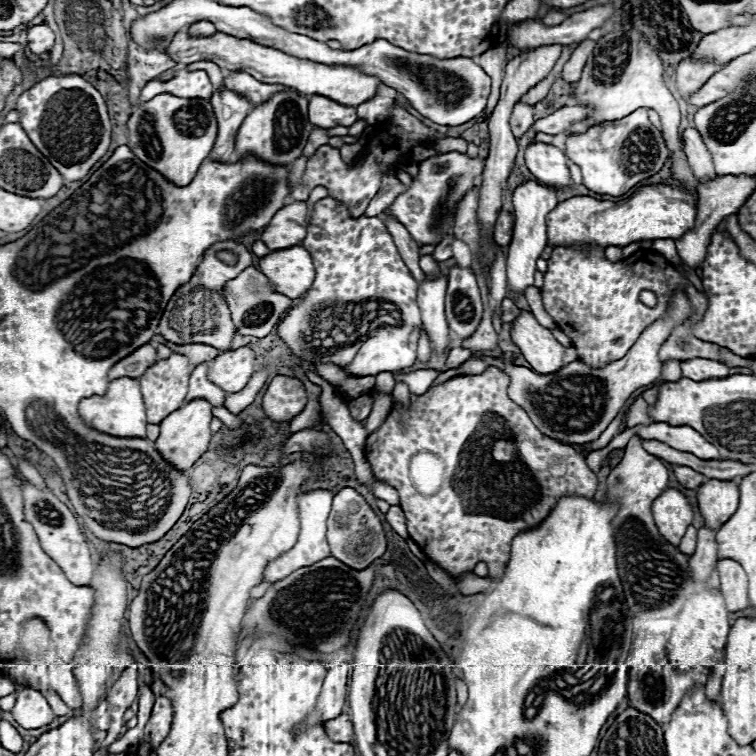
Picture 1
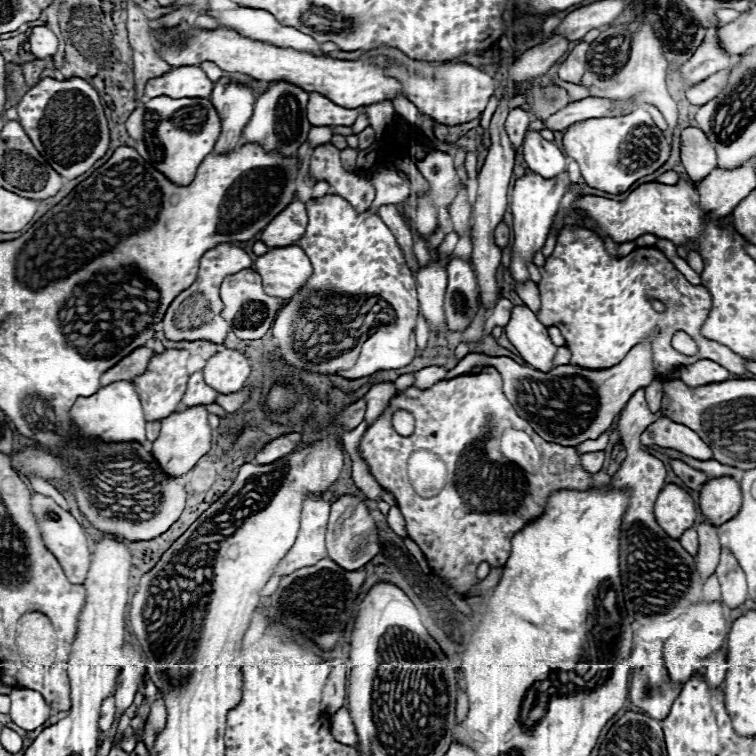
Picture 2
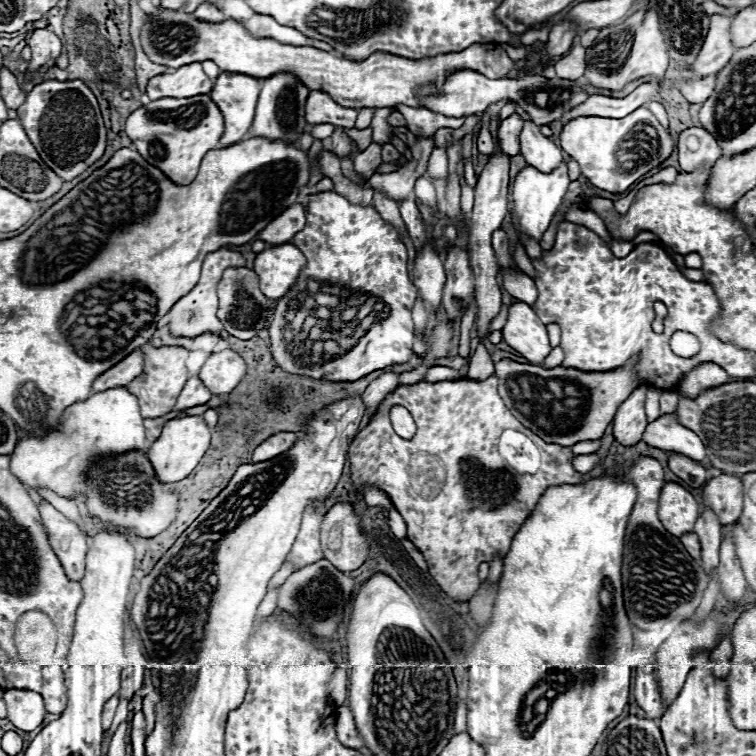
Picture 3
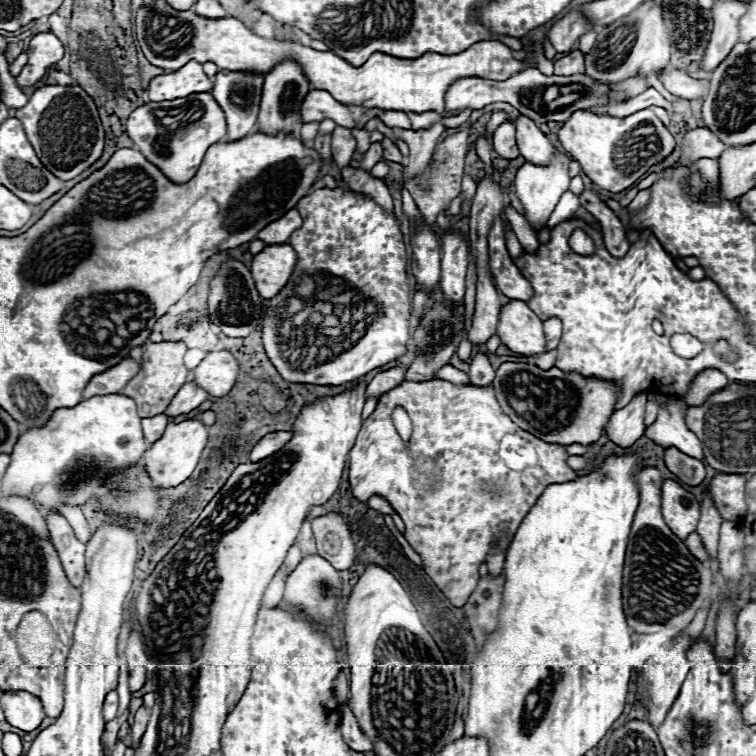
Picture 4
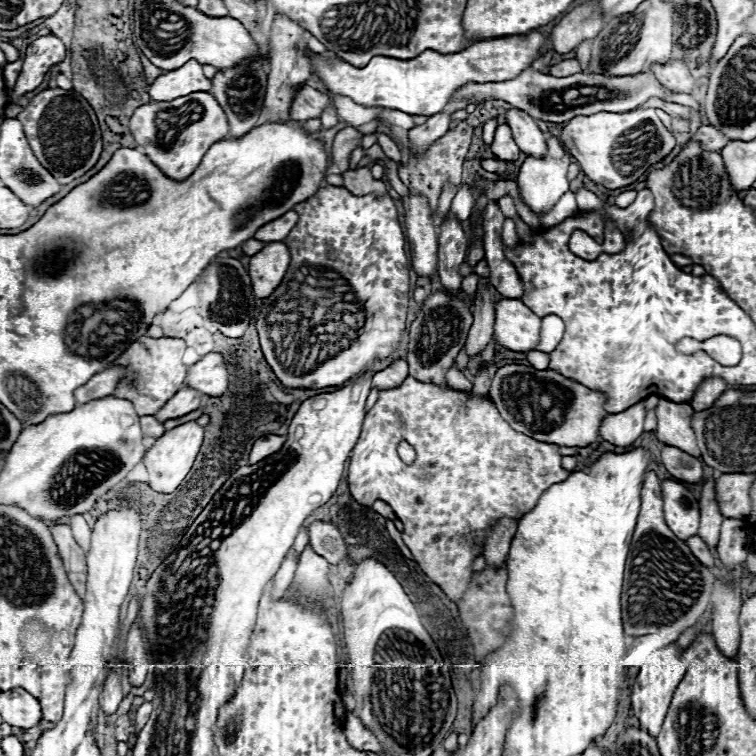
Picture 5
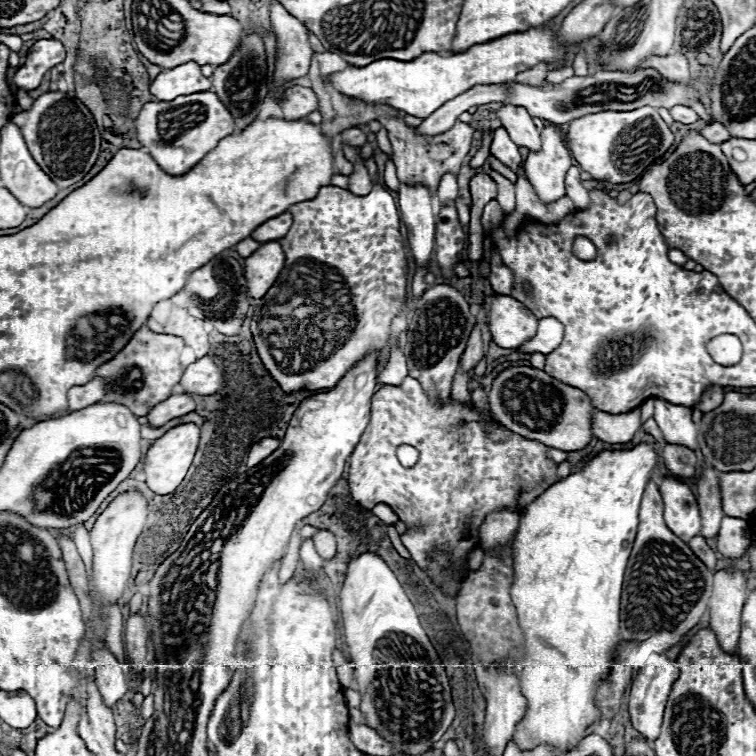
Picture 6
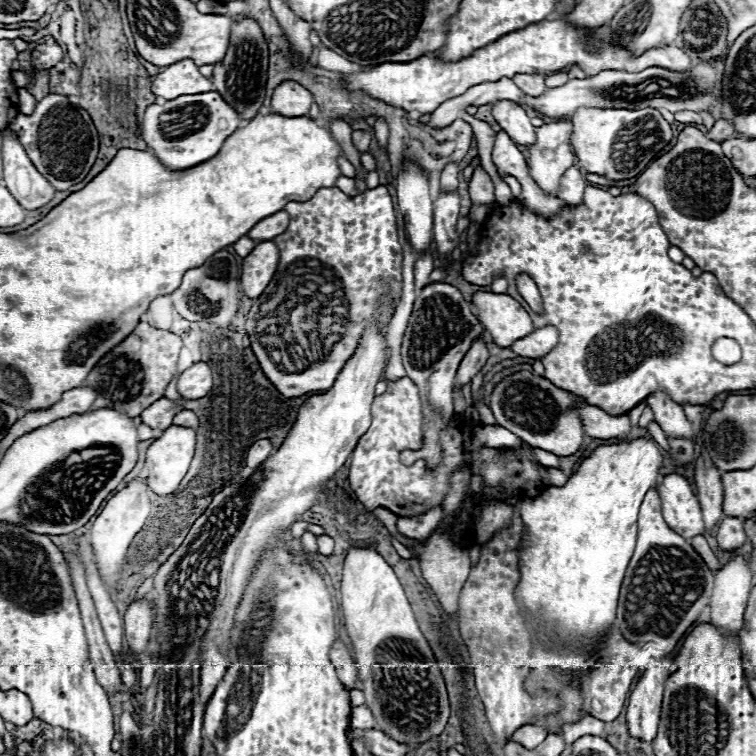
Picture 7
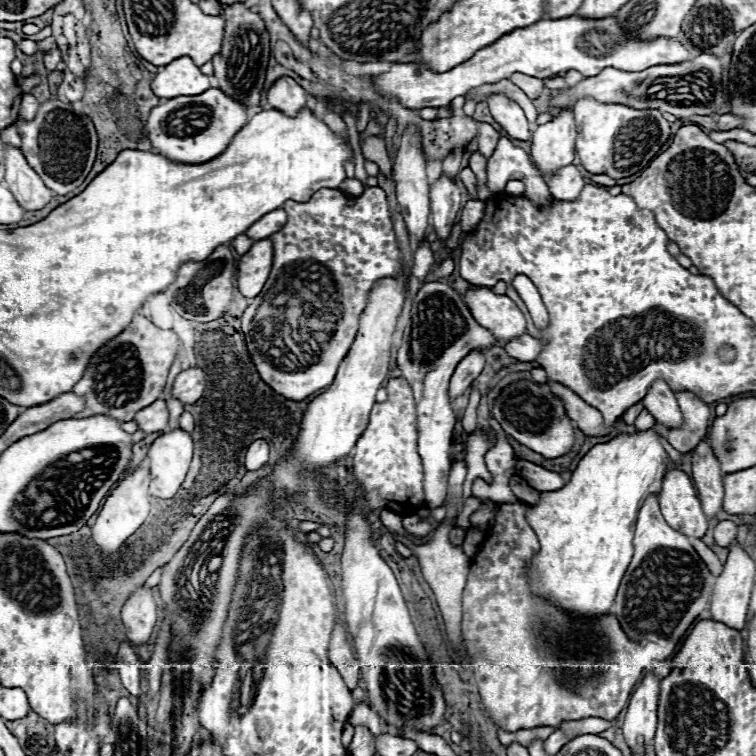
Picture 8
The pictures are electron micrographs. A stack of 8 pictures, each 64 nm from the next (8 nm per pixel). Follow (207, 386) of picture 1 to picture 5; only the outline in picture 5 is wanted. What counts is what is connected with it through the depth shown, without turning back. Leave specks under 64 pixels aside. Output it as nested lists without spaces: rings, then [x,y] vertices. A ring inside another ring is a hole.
[[[184,386],[182,390],[178,390],[178,392],[164,404],[164,408],[156,414],[156,418],[158,418],[160,422],[166,422],[166,420],[170,420],[170,418],[184,416],[184,414],[188,414],[188,412],[192,412],[192,410],[196,410],[196,408],[200,406],[200,398],[202,398],[202,394],[200,394],[198,390],[192,390],[192,388]]]

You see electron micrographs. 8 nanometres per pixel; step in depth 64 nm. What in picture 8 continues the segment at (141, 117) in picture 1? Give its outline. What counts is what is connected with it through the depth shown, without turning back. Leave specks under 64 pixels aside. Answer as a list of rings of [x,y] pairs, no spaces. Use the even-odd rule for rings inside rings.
[[[210,88],[204,94],[192,98],[172,98],[150,110],[146,122],[146,134],[158,152],[170,162],[178,164],[202,164],[230,144],[234,134],[248,122],[248,112],[242,104],[228,98],[222,90]]]

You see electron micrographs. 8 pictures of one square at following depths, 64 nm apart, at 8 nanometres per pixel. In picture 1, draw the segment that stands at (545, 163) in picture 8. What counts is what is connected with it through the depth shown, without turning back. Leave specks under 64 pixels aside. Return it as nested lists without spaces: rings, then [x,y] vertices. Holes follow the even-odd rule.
[[[524,182],[520,184],[514,194],[514,214],[516,214],[516,224],[514,224],[514,236],[508,246],[508,298],[520,298],[524,296],[526,288],[534,284],[534,272],[536,272],[536,260],[540,258],[542,250],[546,248],[546,214],[556,208],[558,192],[550,186],[544,186],[540,182]]]

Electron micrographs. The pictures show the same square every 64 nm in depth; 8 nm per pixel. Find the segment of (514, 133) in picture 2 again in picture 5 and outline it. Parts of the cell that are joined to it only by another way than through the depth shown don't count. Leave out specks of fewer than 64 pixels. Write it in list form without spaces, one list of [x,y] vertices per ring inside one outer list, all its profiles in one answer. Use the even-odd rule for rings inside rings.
[[[500,124],[496,128],[496,136],[494,136],[494,142],[490,144],[492,152],[500,158],[500,160],[506,160],[506,162],[514,162],[518,160],[518,146],[514,144],[514,138],[512,138],[512,130],[508,124]]]

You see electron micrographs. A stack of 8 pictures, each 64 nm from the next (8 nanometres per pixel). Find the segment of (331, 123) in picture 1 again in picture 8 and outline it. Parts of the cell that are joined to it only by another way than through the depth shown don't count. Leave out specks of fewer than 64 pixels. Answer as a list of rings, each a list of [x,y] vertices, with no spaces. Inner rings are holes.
[[[284,76],[276,80],[274,86],[268,90],[268,104],[282,114],[296,116],[306,106],[306,90],[292,78]]]

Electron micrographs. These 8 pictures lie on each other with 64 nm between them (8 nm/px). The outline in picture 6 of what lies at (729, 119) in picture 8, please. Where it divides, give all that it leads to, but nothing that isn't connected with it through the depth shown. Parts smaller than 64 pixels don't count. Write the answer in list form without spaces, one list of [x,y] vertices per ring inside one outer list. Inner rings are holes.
[[[712,122],[712,124],[704,126],[704,128],[700,130],[700,134],[702,134],[704,138],[708,138],[708,142],[712,142],[712,144],[722,144],[722,142],[726,142],[726,140],[730,138],[728,130],[726,130],[720,122]]]

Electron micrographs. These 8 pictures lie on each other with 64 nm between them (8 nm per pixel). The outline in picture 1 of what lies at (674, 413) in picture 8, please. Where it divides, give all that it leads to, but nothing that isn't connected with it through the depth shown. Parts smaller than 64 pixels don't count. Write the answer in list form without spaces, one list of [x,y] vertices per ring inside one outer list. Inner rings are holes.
[[[654,422],[648,426],[634,426],[634,428],[626,428],[624,432],[620,432],[604,450],[594,450],[586,456],[586,462],[590,464],[590,468],[594,472],[598,472],[598,466],[602,462],[602,458],[612,450],[612,448],[624,448],[630,440],[630,436],[640,436],[644,440],[660,440],[672,448],[678,448],[682,452],[690,452],[700,460],[722,460],[720,452],[716,450],[716,446],[712,446],[708,440],[704,440],[696,430],[692,430],[690,426],[670,426],[666,422]]]

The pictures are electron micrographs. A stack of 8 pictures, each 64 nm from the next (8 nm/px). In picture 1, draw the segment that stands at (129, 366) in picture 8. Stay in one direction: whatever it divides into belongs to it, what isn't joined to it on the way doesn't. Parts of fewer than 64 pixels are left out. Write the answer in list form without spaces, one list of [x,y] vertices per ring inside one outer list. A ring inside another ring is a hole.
[[[172,352],[168,360],[158,360],[138,380],[148,422],[160,424],[168,414],[184,404],[188,392],[188,358]]]

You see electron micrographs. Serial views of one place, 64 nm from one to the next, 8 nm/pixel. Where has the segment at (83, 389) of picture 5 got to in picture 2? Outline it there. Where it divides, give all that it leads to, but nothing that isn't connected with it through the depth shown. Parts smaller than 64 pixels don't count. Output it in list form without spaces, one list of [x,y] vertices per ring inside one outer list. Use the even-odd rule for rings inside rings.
[[[146,346],[136,348],[132,354],[128,354],[116,366],[112,366],[108,372],[102,374],[102,378],[100,378],[102,386],[112,384],[112,382],[118,382],[118,380],[134,380],[136,376],[144,374],[144,370],[146,370],[152,354],[154,352],[150,348],[146,348]]]

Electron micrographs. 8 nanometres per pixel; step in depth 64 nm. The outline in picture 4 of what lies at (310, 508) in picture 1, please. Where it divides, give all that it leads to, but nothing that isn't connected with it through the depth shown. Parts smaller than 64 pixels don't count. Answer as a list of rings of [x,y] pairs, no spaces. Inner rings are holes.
[[[304,520],[302,530],[300,530],[298,538],[296,538],[296,544],[298,544],[304,558],[312,556],[312,554],[318,554],[316,552],[316,540],[314,540],[314,534],[312,534],[312,520]]]

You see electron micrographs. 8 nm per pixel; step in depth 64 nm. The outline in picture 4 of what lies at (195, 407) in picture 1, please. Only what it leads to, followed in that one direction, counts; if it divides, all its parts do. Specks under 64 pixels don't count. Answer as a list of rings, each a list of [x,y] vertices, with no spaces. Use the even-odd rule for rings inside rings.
[[[182,420],[182,422],[170,422],[164,430],[164,436],[152,444],[150,450],[144,452],[142,460],[144,466],[152,478],[152,482],[160,488],[172,488],[184,482],[192,470],[196,468],[196,462],[200,460],[200,454],[208,442],[208,428],[200,420]]]

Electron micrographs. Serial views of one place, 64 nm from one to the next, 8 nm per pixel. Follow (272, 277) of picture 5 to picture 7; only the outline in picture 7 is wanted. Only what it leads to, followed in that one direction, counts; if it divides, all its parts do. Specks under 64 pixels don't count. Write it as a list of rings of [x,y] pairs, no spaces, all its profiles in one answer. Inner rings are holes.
[[[260,242],[242,262],[242,286],[248,298],[258,298],[276,272],[280,250],[274,242]]]

